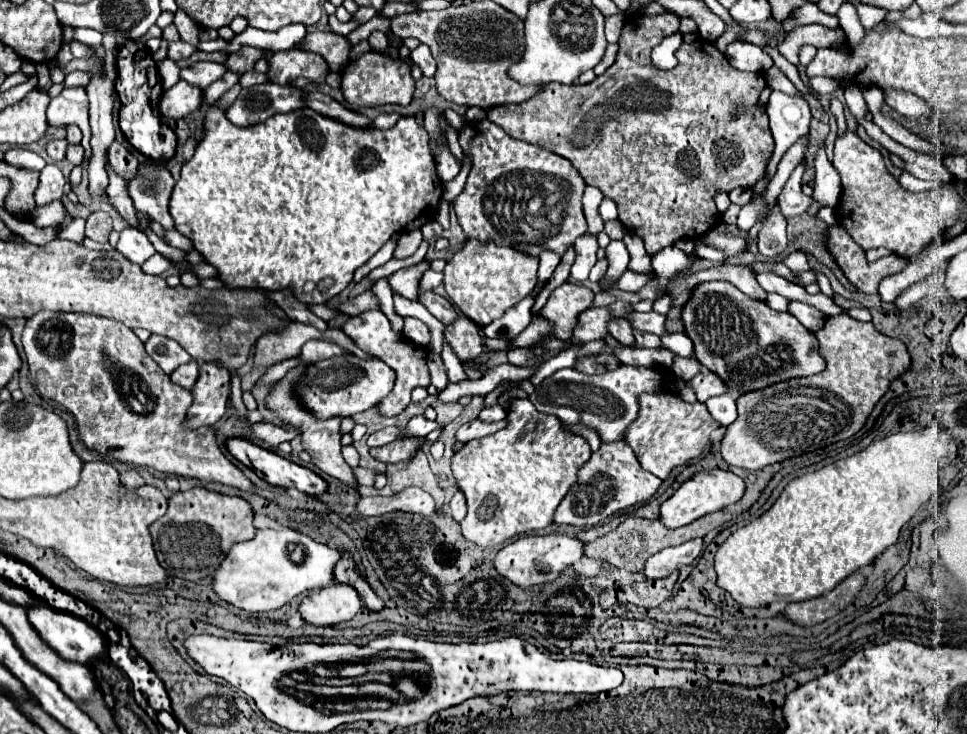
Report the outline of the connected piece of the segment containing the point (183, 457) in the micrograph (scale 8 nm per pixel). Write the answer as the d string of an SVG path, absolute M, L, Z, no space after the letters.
M43 310L31 316L23 330L23 348L29 362L29 376L47 400L65 406L77 420L77 428L85 446L103 458L157 470L165 476L187 476L209 482L221 482L243 492L253 492L253 482L223 454L215 426L187 428L187 410L193 404L191 390L171 382L159 366L149 358L145 344L131 328L111 318L93 314L55 314Z

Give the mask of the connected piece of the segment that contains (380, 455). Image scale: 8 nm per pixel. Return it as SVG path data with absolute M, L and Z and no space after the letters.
M397 438L381 448L371 448L371 456L385 464L405 462L421 450L423 442L425 442L425 438Z

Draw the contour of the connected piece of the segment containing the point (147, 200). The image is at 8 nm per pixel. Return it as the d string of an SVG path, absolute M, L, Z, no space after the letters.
M151 162L139 166L137 178L129 182L129 196L139 212L149 214L165 230L175 230L175 222L169 214L169 198L173 186L175 180L169 170L159 162Z

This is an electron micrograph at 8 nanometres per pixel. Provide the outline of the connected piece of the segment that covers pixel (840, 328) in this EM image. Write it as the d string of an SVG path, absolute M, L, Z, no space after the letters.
M845 312L839 316L825 318L825 324L815 332L819 340L819 354L827 362L827 368L819 374L805 378L791 378L761 390L751 390L737 398L737 420L727 426L727 432L721 440L721 456L729 466L741 466L749 470L765 468L767 464L775 464L787 460L791 456L799 456L805 452L819 450L827 444L845 440L861 430L867 416L871 414L877 400L887 392L889 384L909 370L909 352L907 346L899 338L891 338L875 330L871 322L861 322Z

